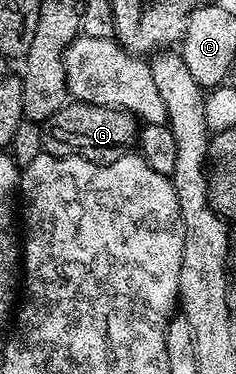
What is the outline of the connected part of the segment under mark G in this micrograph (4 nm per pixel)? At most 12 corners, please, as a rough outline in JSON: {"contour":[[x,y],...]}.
{"contour":[[71,100],[42,125],[54,157],[107,165],[137,146],[133,113]]}

